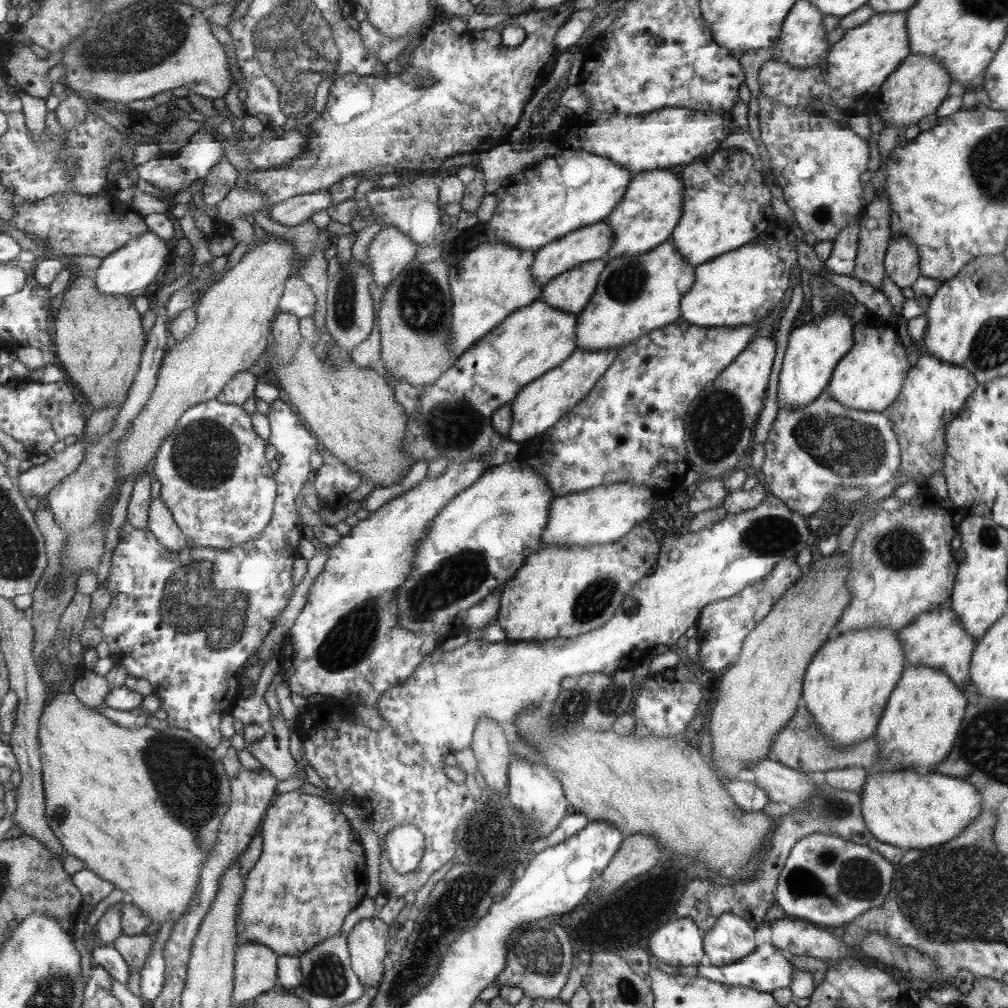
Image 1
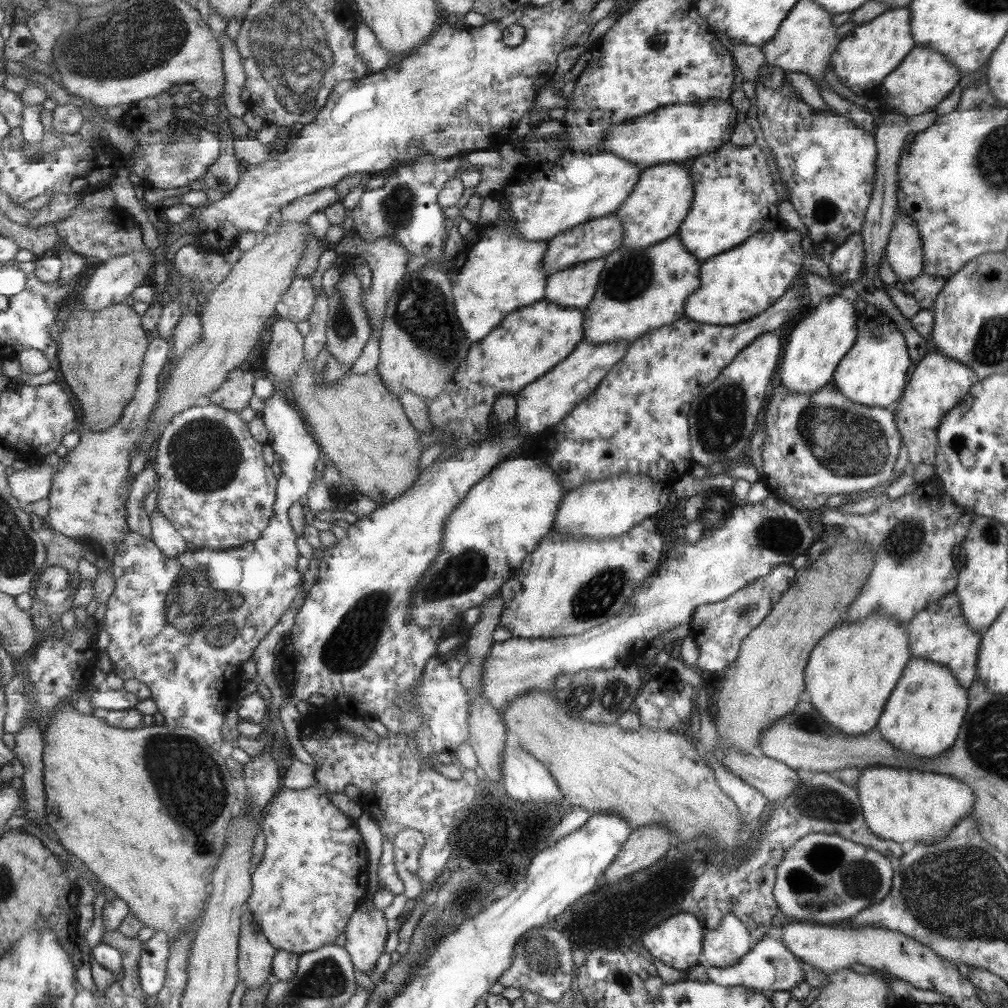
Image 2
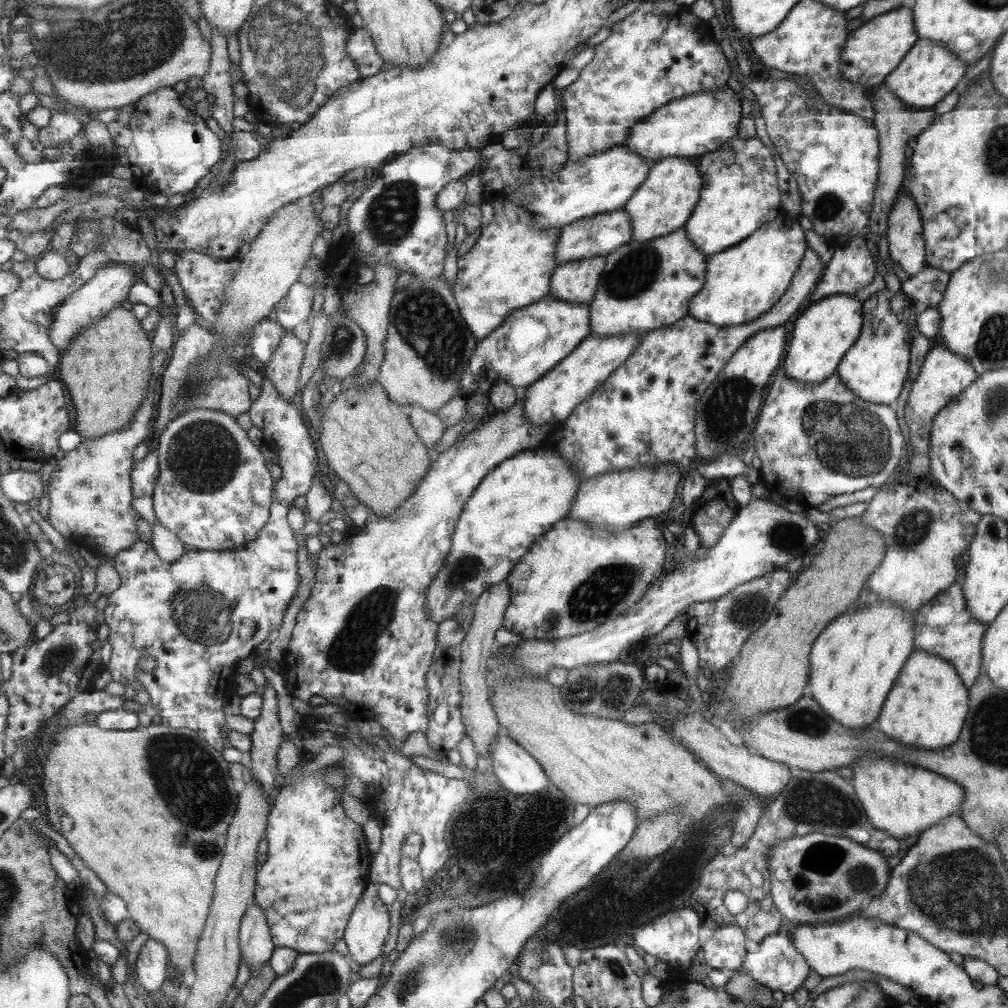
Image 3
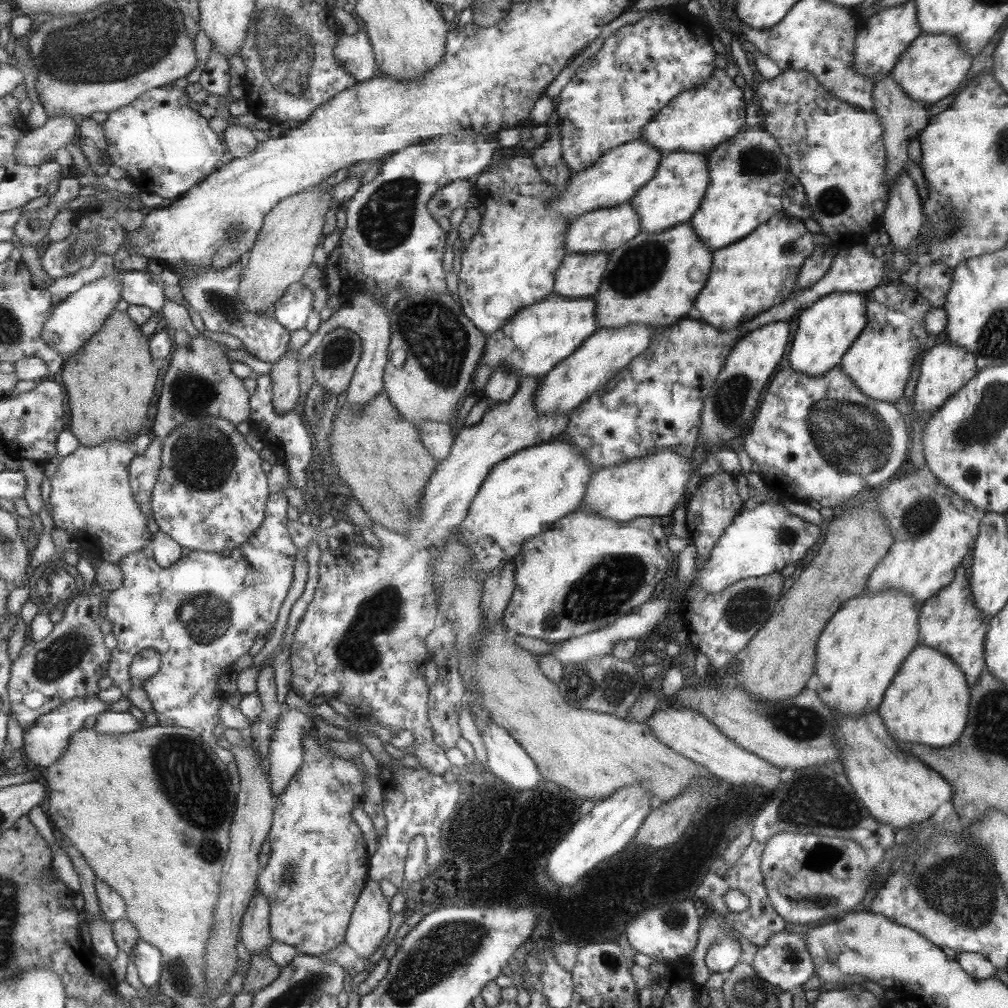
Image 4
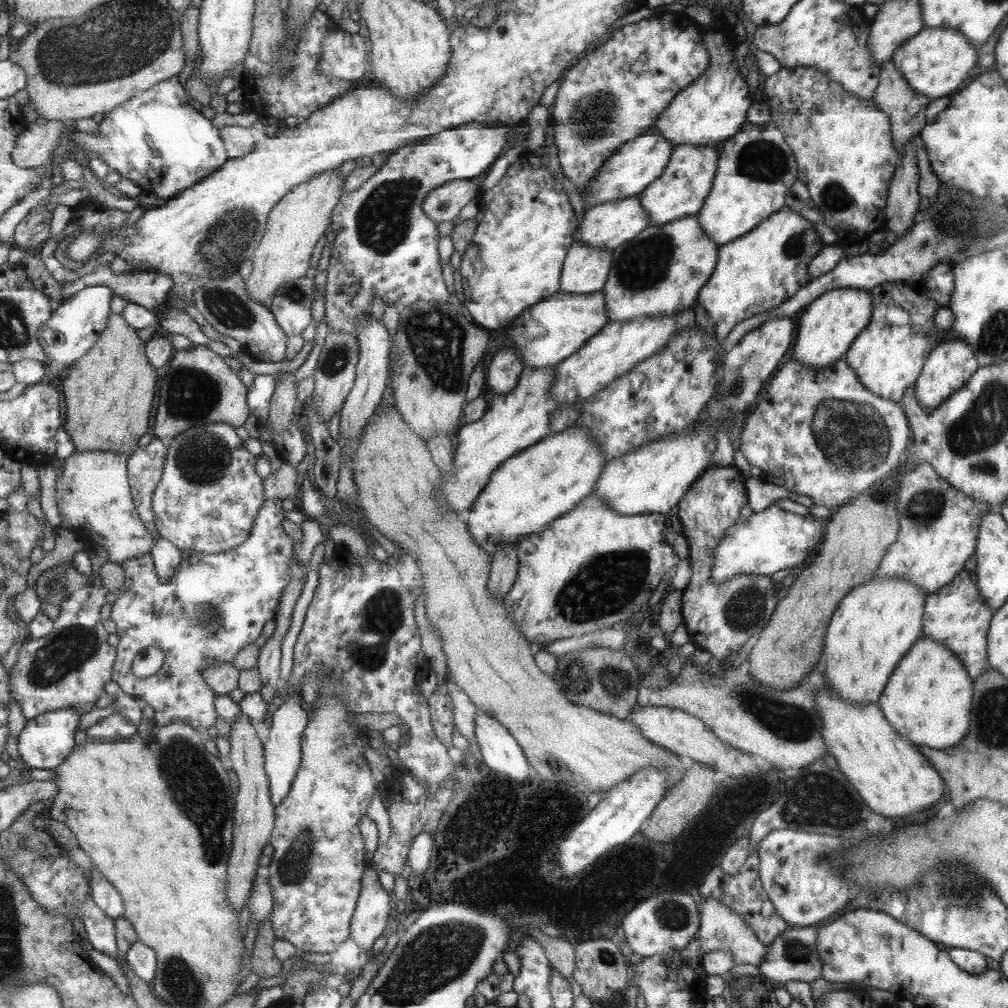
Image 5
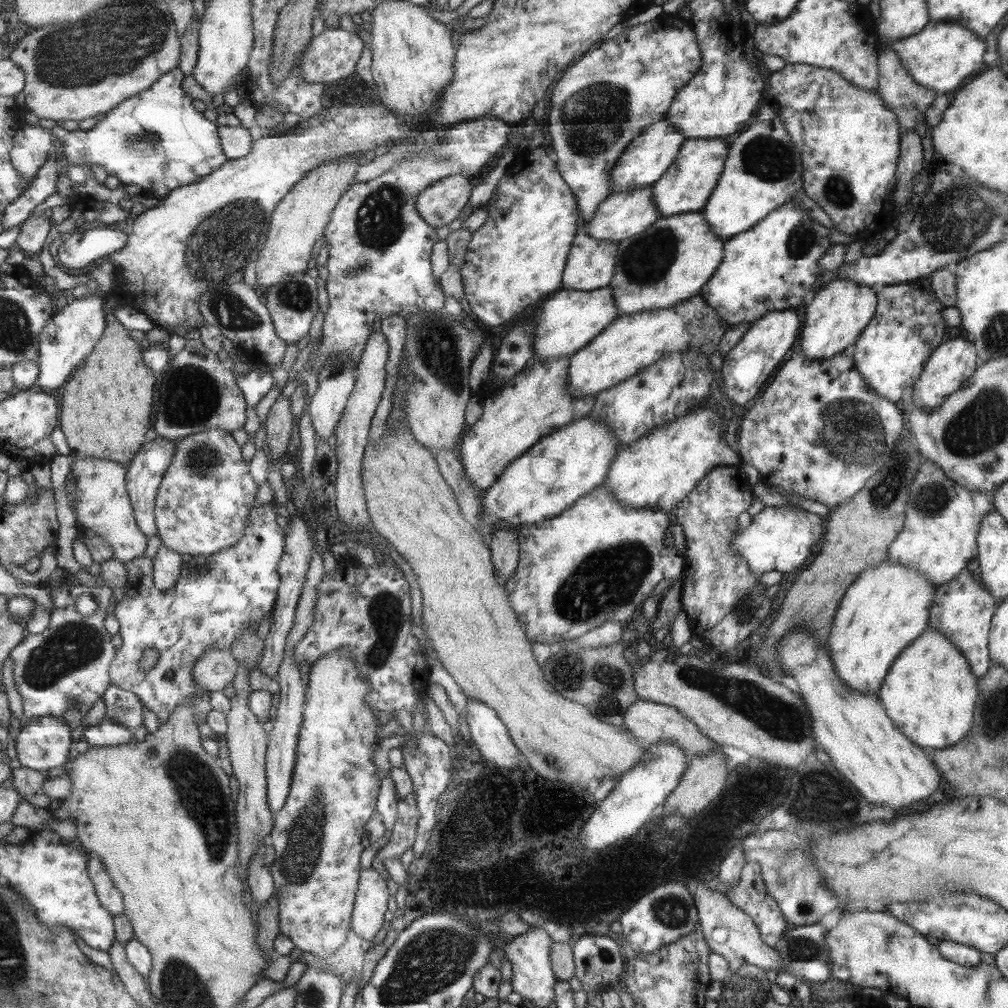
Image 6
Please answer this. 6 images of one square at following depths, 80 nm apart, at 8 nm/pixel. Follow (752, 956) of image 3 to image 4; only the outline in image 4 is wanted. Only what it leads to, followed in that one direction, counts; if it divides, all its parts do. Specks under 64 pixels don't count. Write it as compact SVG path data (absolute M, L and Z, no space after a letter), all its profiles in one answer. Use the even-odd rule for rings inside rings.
M785 930L772 935L765 947L756 948L753 952L751 962L753 972L767 984L780 988L781 991L792 991L801 987L811 976L814 976L814 962L811 960L810 952L805 948L805 940L802 934L786 932Z

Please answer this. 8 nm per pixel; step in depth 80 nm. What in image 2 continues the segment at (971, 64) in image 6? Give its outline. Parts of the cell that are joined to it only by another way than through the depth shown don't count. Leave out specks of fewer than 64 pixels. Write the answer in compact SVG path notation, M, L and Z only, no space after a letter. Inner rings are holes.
M915 47L893 72L883 80L881 88L886 92L887 112L899 116L917 116L934 111L949 90L959 82L959 71L942 54L931 48Z

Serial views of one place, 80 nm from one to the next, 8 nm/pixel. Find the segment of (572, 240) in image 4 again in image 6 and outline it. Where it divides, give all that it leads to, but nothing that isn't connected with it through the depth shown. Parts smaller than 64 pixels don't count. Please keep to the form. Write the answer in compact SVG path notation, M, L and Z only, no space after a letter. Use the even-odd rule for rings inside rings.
M651 186L631 189L625 192L611 194L595 211L594 216L587 222L587 234L597 240L608 240L614 243L638 235L661 218L656 204L652 201Z

